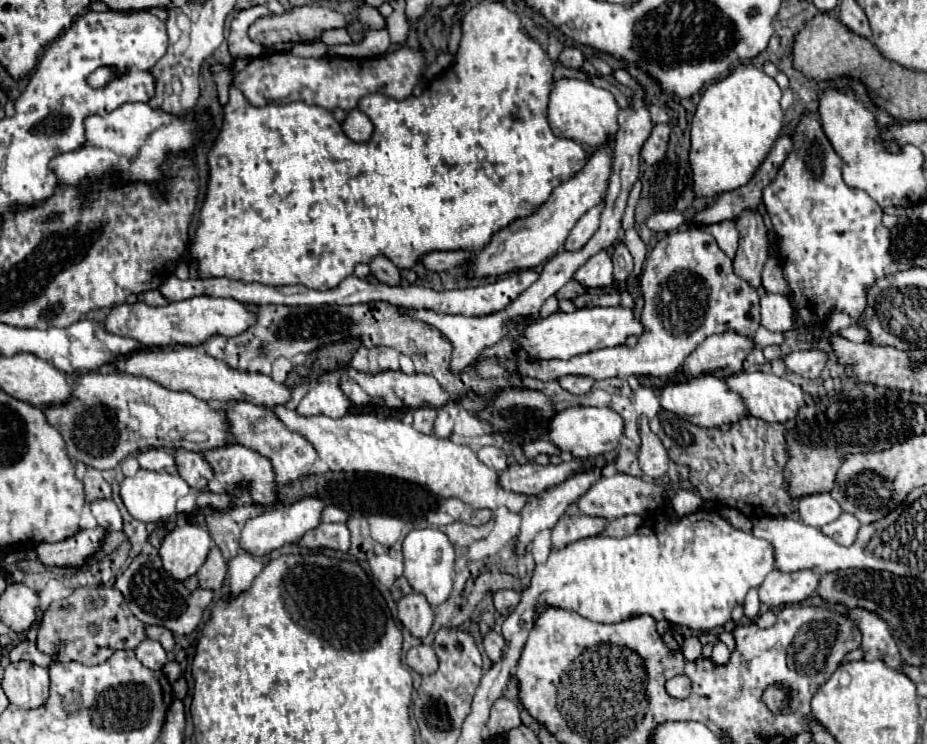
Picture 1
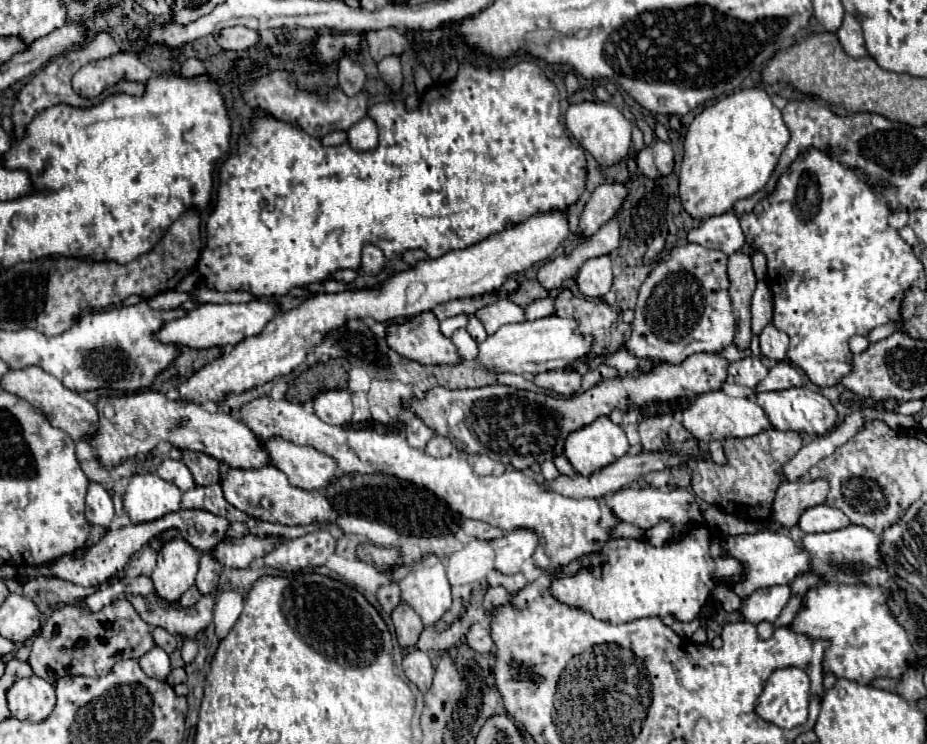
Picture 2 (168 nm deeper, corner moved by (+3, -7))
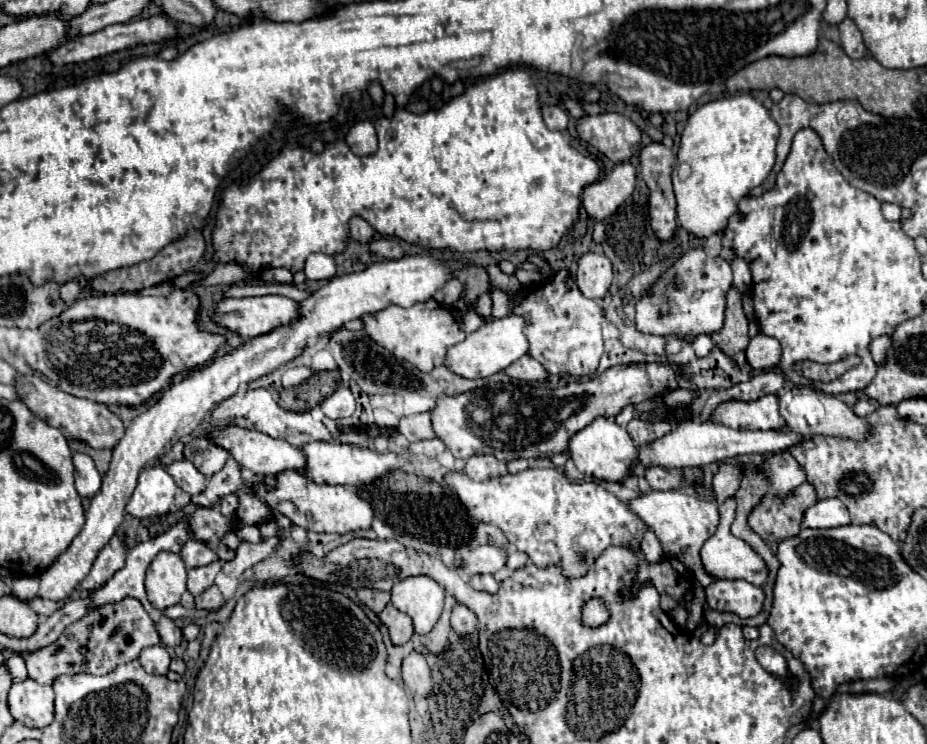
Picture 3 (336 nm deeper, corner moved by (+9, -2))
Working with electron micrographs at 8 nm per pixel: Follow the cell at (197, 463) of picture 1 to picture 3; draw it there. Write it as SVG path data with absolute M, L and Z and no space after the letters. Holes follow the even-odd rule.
M204 436L192 438L192 442L184 446L184 458L190 460L206 478L210 478L212 474L222 470L228 456L230 454L224 448L212 444L212 440L208 440Z

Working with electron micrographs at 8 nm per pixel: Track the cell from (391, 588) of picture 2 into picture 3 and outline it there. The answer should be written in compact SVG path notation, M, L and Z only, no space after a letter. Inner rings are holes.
M360 588L358 590L358 598L360 602L364 602L370 610L374 610L376 614L380 614L386 604L390 602L390 592L382 592L382 590L372 590L372 588Z

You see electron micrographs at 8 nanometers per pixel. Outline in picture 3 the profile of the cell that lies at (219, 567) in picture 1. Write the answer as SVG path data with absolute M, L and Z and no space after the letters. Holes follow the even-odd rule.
M208 564L208 566L200 566L200 568L190 568L188 570L188 592L198 596L206 588L210 588L214 584L214 578L220 572L220 568L222 568L222 564Z

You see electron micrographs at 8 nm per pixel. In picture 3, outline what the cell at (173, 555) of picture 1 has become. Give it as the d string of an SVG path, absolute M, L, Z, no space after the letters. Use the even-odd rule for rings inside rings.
M162 550L146 572L146 594L156 610L164 610L180 602L186 590L186 566L180 554Z

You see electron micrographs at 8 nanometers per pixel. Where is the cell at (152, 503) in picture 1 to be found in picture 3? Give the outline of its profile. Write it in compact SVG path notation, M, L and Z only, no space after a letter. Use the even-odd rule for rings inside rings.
M146 468L140 472L138 486L126 504L126 512L136 518L166 514L174 506L176 488L176 482L164 468Z

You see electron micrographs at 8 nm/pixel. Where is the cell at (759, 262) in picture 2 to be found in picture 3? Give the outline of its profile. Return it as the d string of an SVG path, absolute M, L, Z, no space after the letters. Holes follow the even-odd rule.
M734 258L732 272L733 285L740 292L750 292L750 288L752 288L752 272L750 272L750 266L742 258Z

